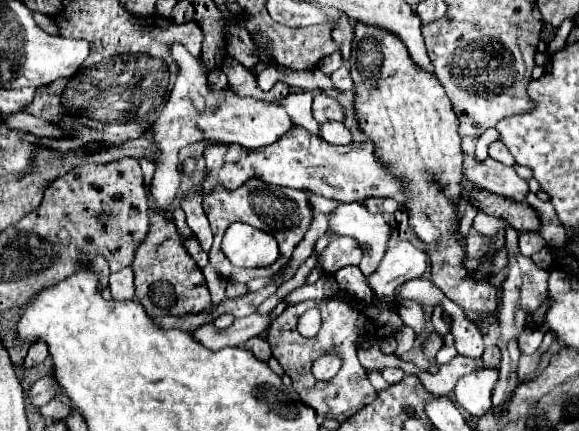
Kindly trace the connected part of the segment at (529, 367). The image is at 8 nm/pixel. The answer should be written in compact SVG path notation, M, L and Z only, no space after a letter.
M547 331L544 334L541 347L539 347L533 355L521 355L521 357L519 357L519 365L517 365L517 379L519 379L519 381L527 379L529 375L533 375L533 373L537 371L537 367L539 367L543 355L549 351L549 347L551 347L553 340L553 334L550 331Z

